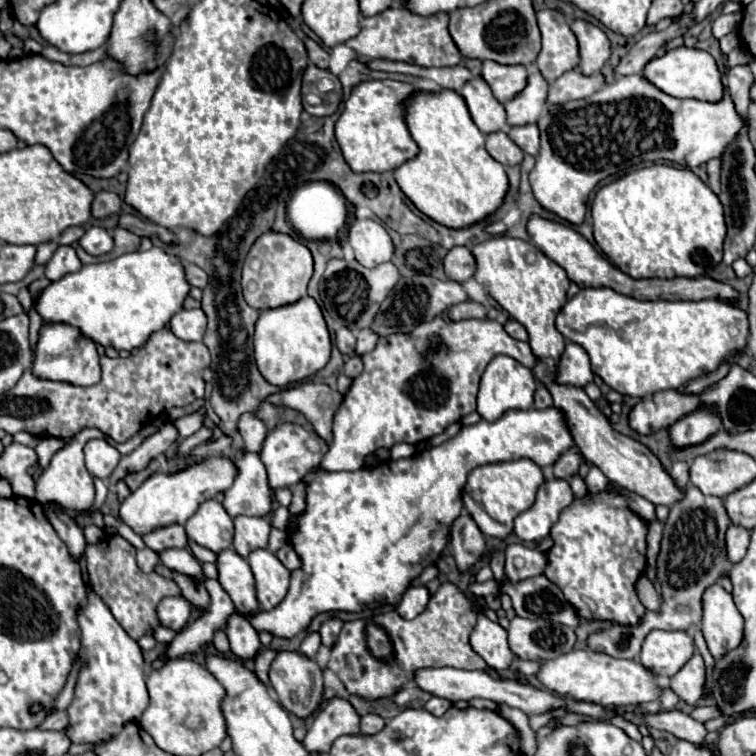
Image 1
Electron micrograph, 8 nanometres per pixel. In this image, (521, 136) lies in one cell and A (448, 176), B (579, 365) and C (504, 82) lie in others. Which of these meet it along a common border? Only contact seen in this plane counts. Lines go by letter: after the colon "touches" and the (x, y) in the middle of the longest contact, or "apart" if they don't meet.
A: apart
B: apart
C: apart

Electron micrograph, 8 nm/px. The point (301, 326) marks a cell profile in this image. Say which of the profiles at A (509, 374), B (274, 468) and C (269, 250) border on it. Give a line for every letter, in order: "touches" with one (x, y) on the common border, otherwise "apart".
A: apart
B: apart
C: touches (284, 305)

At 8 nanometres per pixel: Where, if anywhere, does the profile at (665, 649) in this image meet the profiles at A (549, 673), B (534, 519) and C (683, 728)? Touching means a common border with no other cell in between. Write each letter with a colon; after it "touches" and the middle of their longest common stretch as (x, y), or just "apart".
A: touches (649, 668)
B: apart
C: apart

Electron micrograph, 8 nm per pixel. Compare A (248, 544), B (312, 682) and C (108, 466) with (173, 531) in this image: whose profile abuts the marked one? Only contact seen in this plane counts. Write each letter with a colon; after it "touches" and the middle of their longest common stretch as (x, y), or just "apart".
A: apart
B: apart
C: apart

